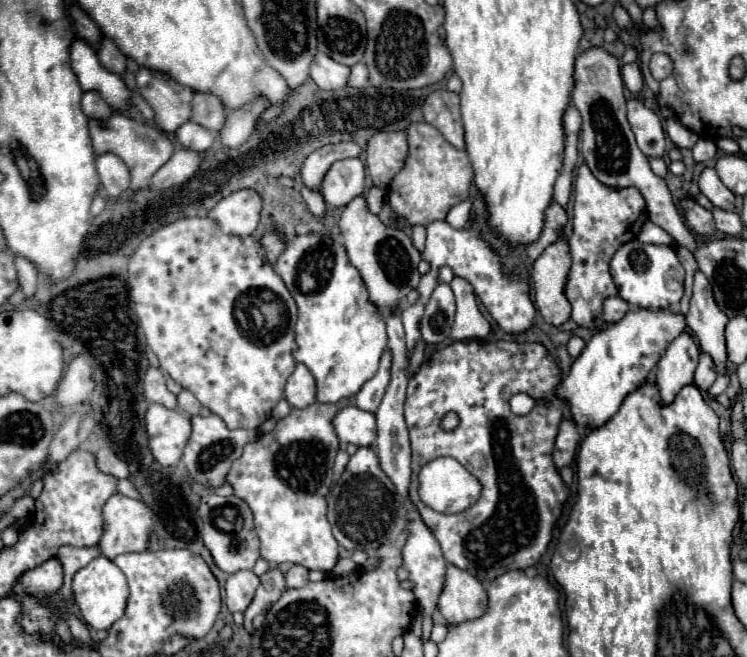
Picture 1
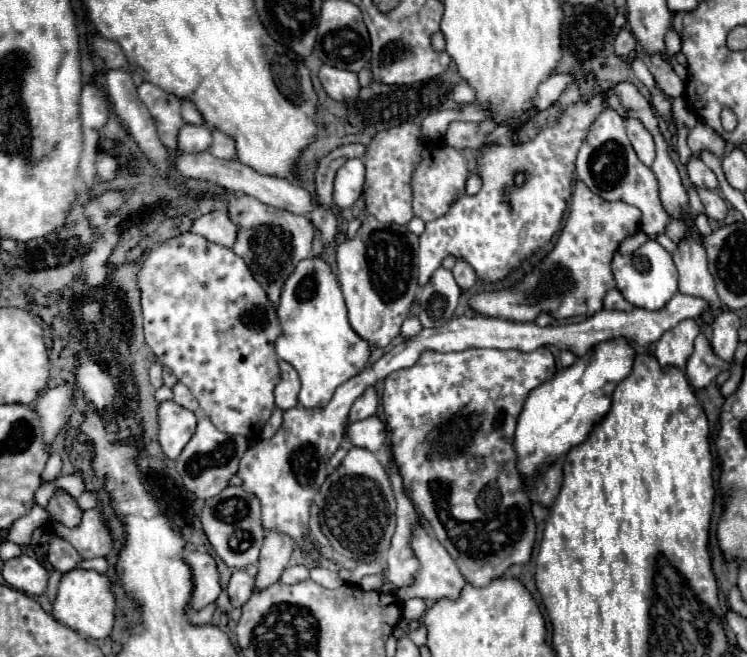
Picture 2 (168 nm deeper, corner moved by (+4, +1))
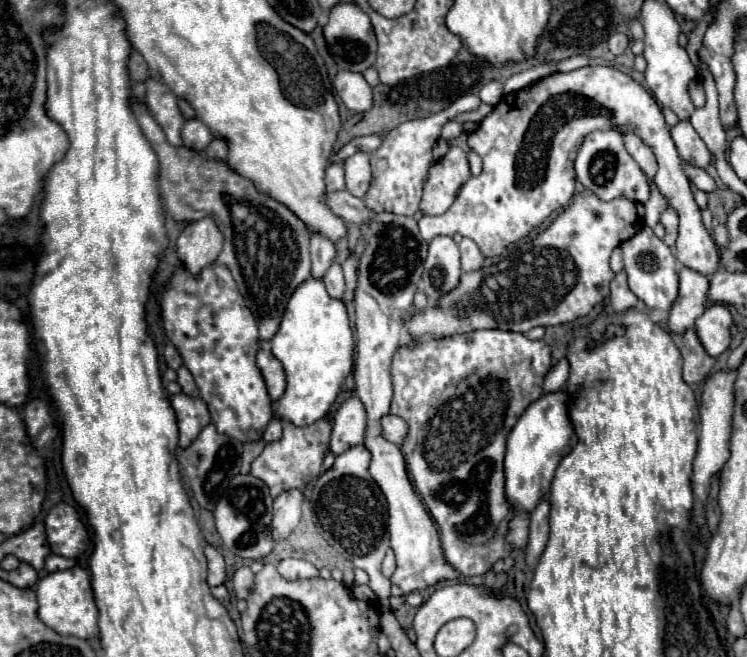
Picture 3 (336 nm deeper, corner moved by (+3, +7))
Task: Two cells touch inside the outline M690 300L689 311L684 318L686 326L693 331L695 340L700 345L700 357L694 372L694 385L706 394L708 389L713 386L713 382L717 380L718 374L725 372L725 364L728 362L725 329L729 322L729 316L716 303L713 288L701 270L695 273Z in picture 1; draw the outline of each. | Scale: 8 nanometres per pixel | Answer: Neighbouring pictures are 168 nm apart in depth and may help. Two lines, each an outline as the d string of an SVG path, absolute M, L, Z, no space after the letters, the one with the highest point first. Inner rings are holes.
M701 270L695 273L690 300L689 311L684 316L686 326L695 334L700 352L711 355L721 374L728 362L725 329L729 316L716 303L713 288Z
M700 352L698 365L694 372L694 385L706 394L708 389L713 386L713 382L717 380L718 371L714 359L709 353Z

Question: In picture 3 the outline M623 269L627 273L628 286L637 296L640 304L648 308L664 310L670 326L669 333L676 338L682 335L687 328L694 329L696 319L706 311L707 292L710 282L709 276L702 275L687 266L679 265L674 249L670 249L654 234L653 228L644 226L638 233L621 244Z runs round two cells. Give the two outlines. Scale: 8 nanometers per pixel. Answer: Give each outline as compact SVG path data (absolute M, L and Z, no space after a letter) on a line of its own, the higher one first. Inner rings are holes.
M644 226L638 233L621 244L623 269L627 273L628 286L640 304L658 308L668 314L679 292L679 263L674 249L670 249L654 234L653 228Z
M679 265L679 292L672 309L666 314L669 333L676 338L687 328L694 329L696 319L706 311L709 276L702 275L687 266Z

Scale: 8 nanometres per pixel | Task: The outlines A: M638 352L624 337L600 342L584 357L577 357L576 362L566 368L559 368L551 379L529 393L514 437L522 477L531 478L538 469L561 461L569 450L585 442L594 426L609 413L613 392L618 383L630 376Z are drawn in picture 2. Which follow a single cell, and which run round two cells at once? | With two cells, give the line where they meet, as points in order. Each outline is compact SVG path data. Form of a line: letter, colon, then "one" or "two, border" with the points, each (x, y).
A: one

